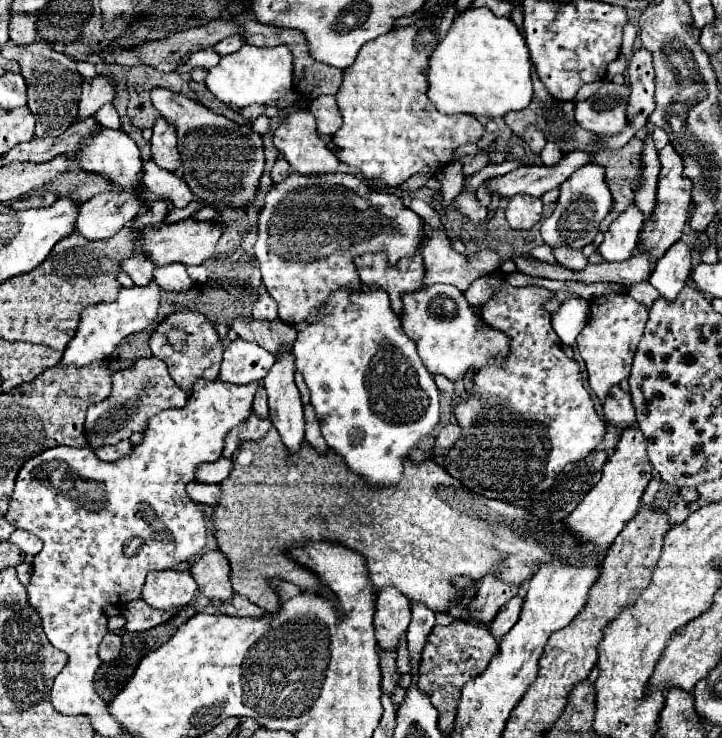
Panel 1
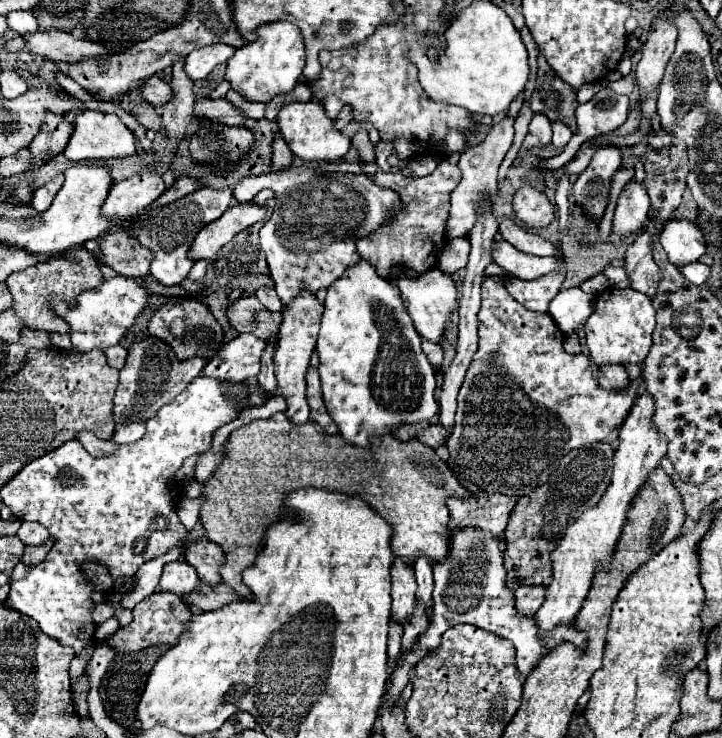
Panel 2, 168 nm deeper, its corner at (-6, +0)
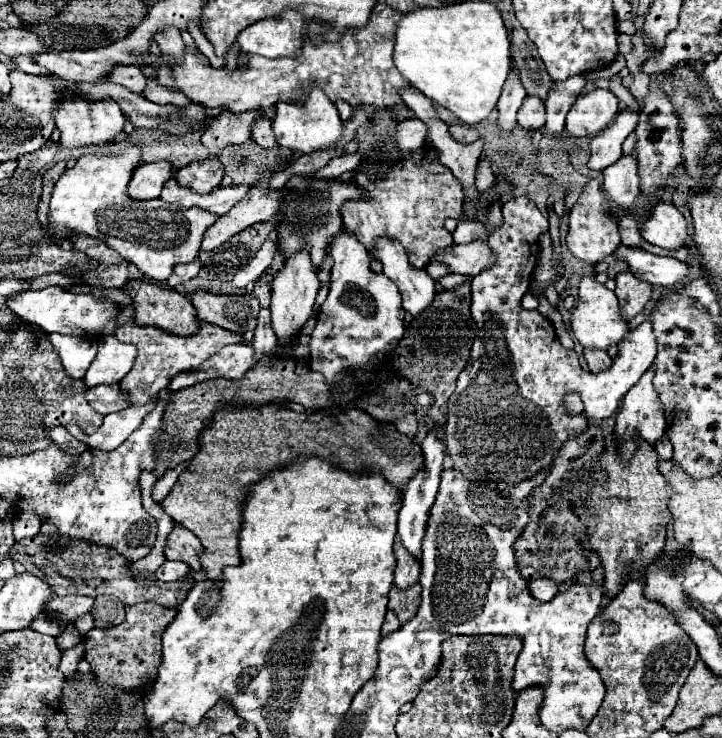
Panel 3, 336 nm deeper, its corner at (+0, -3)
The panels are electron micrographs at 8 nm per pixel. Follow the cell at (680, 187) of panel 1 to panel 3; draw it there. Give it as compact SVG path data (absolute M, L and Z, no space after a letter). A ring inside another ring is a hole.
M630 270L616 274L616 296L620 298L620 306L624 306L624 318L632 320L652 298L652 286L648 282L638 280Z

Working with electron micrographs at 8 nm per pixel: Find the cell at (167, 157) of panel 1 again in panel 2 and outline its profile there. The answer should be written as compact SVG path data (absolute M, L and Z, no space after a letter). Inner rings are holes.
M184 57L178 59L174 65L172 65L172 81L170 81L170 87L172 87L172 93L174 97L170 99L170 103L166 103L162 109L162 125L168 133L168 139L172 141L180 141L184 139L186 135L186 127L188 123L194 121L192 117L192 109L194 109L194 83L192 79L186 75L186 71L182 71L184 67Z

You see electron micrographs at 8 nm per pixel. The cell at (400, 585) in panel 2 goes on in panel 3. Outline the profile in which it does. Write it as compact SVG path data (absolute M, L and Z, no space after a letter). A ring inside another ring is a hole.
M394 542L394 556L396 556L396 570L394 570L394 586L400 590L406 590L408 586L418 582L420 576L420 564L412 562L412 556L404 550L402 542Z

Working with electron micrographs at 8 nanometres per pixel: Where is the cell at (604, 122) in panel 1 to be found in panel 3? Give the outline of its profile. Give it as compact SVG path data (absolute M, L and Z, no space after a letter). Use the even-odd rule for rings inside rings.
M596 88L578 98L566 116L566 134L572 138L596 136L606 130L618 114L618 98L610 90Z

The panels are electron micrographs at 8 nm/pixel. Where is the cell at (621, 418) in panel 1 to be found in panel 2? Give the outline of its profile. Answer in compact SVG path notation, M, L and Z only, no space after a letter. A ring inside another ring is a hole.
M618 365L600 367L598 369L598 383L608 389L620 389L620 387L628 385L628 373L624 367L618 367Z

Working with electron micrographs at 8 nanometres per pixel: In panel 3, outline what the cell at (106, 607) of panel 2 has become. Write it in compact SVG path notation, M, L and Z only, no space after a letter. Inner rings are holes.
M86 612L86 614L82 614L80 618L76 618L74 626L76 626L76 630L78 630L82 636L86 636L86 634L94 628L94 616L92 616L90 612Z

